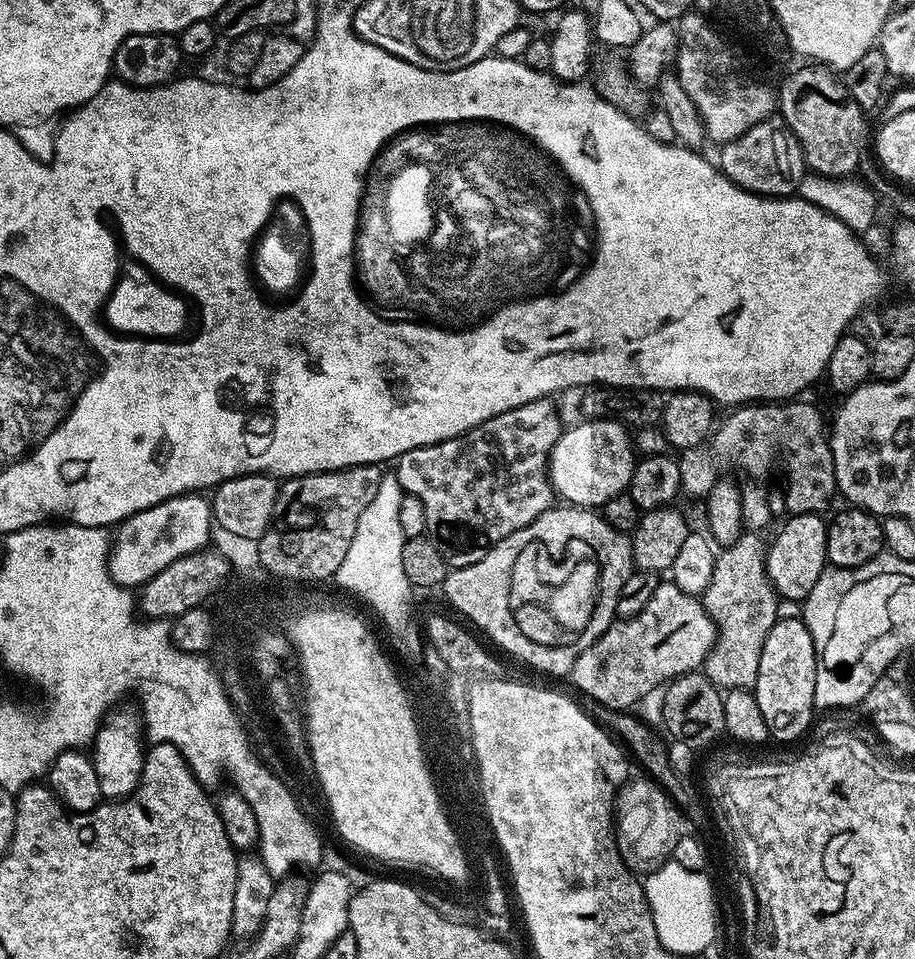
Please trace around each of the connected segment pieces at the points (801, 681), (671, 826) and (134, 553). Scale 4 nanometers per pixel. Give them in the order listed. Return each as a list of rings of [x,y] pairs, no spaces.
[[[799,615],[777,619],[770,634],[766,634],[766,646],[762,646],[762,662],[758,662],[754,691],[773,741],[796,740],[811,726],[812,712],[816,708],[814,686],[817,659],[814,638],[810,638],[810,630]]]
[[[633,777],[621,785],[614,802],[616,845],[624,864],[640,874],[661,867],[682,835],[681,813],[672,798],[654,780]]]
[[[189,494],[158,502],[158,506],[150,506],[150,510],[142,510],[130,519],[120,521],[110,544],[108,572],[120,587],[139,589],[166,570],[170,562],[178,562],[178,558],[205,551],[209,547],[212,530],[212,505],[207,495]]]

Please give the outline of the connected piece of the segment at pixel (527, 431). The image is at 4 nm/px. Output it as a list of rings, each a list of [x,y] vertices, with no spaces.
[[[545,398],[534,402],[526,402],[514,410],[506,410],[502,414],[482,422],[477,428],[464,432],[461,436],[455,436],[430,446],[418,446],[414,450],[410,450],[398,457],[394,464],[394,467],[396,467],[394,468],[394,474],[398,478],[398,482],[405,494],[420,499],[422,506],[425,507],[427,535],[438,546],[438,550],[444,556],[449,569],[465,568],[482,558],[486,558],[488,551],[498,542],[502,542],[502,538],[514,534],[514,530],[522,530],[527,524],[534,522],[534,518],[541,516],[546,509],[553,507],[554,493],[552,484],[548,481],[548,456],[552,453],[552,447],[558,442],[561,431],[562,423],[560,414],[557,412],[557,405],[551,399]]]

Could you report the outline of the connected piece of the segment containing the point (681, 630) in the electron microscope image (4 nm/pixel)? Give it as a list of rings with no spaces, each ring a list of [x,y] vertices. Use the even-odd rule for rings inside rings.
[[[660,582],[637,616],[617,619],[591,646],[578,654],[570,680],[589,700],[605,704],[607,708],[632,710],[656,687],[659,689],[665,682],[697,671],[715,641],[716,624],[708,617],[703,603],[670,582]]]

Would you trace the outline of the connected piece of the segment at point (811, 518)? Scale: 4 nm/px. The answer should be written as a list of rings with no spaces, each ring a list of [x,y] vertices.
[[[792,514],[780,525],[780,533],[768,544],[766,570],[777,597],[785,601],[788,599],[802,602],[808,597],[810,590],[814,590],[814,584],[818,582],[828,564],[828,526],[825,517],[820,514]]]

